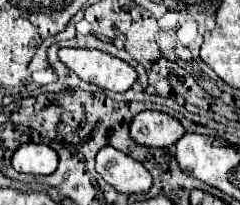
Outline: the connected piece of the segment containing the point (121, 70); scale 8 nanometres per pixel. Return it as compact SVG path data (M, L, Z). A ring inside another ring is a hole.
M60 49L60 61L80 79L108 91L128 91L136 81L136 71L126 61L96 49Z

